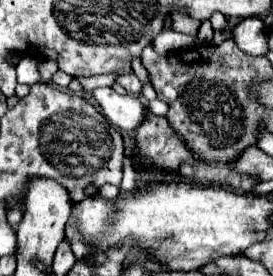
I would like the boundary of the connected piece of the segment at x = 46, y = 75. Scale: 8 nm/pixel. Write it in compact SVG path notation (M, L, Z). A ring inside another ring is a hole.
M38 60L38 72L40 72L40 80L42 82L48 84L56 70L58 70L58 62L56 60Z

